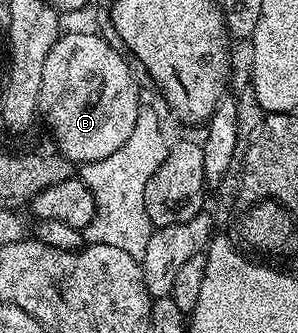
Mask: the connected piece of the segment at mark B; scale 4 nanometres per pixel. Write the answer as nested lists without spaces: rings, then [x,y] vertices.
[[[98,33],[59,35],[40,77],[41,118],[46,118],[54,130],[57,150],[75,165],[100,161],[116,153],[128,141],[138,116],[138,83],[126,64],[127,56],[101,37]]]

